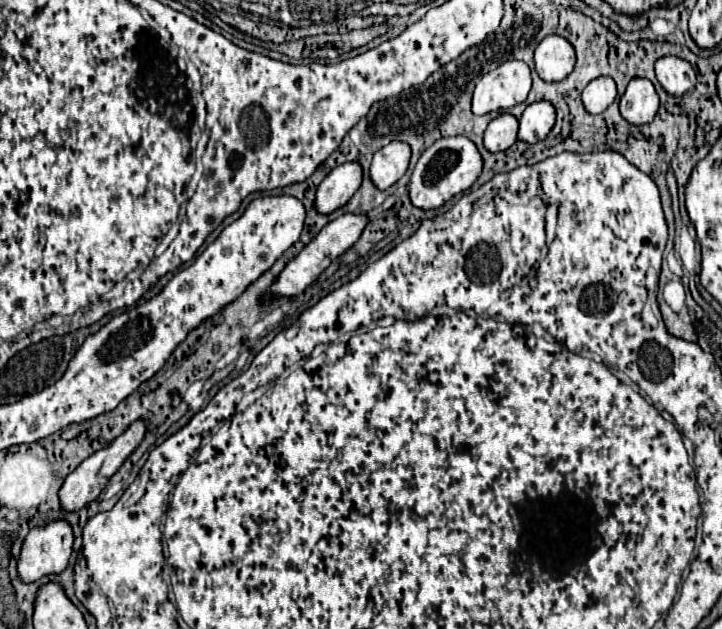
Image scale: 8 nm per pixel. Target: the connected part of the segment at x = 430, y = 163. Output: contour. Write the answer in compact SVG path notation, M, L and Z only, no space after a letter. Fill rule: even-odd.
M466 136L440 138L420 156L414 168L410 180L412 204L422 210L436 210L456 194L468 190L478 180L480 174L482 174L482 156L472 140L468 140Z

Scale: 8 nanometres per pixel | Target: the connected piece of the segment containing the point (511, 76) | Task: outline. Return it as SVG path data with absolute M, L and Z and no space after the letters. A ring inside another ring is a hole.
M508 60L488 72L474 88L472 112L488 114L522 104L532 88L532 76L526 62Z

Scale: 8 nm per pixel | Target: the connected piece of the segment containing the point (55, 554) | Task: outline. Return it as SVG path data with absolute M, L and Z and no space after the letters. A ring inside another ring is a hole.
M52 522L48 526L36 526L24 538L18 574L22 582L36 582L48 574L60 574L66 570L72 554L72 528L66 522Z

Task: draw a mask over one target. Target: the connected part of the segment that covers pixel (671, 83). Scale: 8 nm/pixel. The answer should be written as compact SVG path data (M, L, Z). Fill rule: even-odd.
M664 56L656 60L656 78L672 96L682 96L696 84L696 72L692 64L678 56Z

